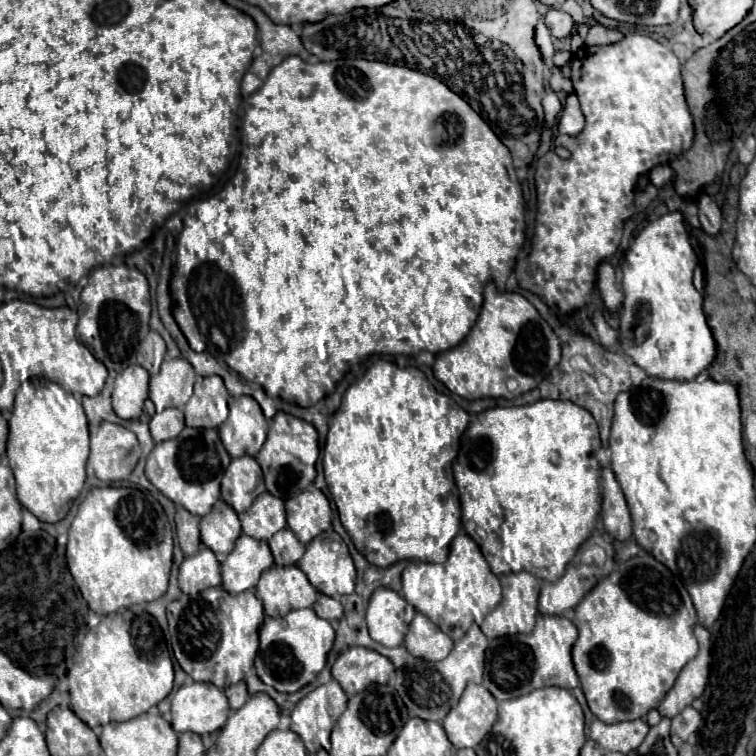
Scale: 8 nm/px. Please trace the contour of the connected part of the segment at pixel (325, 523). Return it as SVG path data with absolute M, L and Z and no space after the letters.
M308 489L286 501L288 527L306 545L316 535L332 527L332 509L326 495L318 489Z

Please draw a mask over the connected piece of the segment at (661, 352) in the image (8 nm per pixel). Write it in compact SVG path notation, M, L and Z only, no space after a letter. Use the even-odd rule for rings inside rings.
M680 211L666 213L654 221L650 221L628 247L626 261L622 263L622 315L620 315L620 345L622 351L648 375L660 379L676 379L690 381L698 373L702 373L716 355L716 341L706 323L706 315L702 309L702 295L692 285L692 273L698 265L698 257L688 239L686 219Z

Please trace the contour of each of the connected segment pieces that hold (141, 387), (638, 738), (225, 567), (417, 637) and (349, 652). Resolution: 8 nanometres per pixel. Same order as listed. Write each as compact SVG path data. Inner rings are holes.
M140 365L126 367L114 381L112 407L120 419L138 419L148 397L148 371Z
M598 719L590 725L590 739L594 739L606 751L630 753L640 747L642 739L648 735L650 727L642 719L622 721L622 723L602 723Z
M240 535L234 551L222 563L222 587L228 593L242 593L254 589L262 571L274 565L270 547L266 541L250 539Z
M422 613L412 619L404 645L410 655L430 661L442 661L452 651L452 639Z
M350 647L332 665L332 677L346 691L346 695L356 695L372 683L384 685L394 673L394 665L384 655L366 649Z

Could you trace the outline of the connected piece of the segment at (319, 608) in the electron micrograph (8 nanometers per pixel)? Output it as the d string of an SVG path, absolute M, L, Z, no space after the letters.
M320 595L318 601L312 607L316 611L318 617L326 619L326 621L334 621L334 619L342 619L342 605L336 597L328 597L328 595Z

